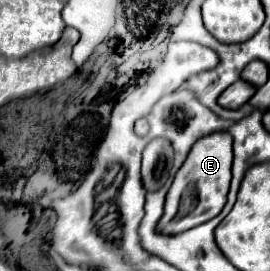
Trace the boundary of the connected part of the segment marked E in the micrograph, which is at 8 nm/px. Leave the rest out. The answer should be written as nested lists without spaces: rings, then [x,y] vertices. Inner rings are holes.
[[[217,131],[217,133],[211,133],[211,135],[203,137],[201,141],[197,141],[193,145],[193,149],[189,151],[189,157],[183,163],[183,167],[177,171],[175,181],[167,193],[165,213],[157,225],[157,233],[177,235],[177,233],[189,231],[191,227],[203,225],[203,223],[211,221],[213,217],[217,217],[227,201],[229,183],[231,183],[231,161],[233,161],[233,138],[227,131]],[[187,193],[193,195],[193,201],[185,203],[191,207],[189,209],[183,207],[183,211],[181,211],[181,205],[183,205],[183,199]]]

